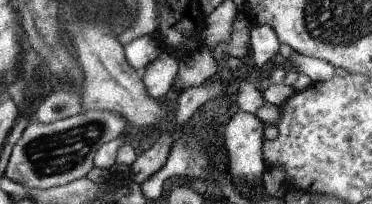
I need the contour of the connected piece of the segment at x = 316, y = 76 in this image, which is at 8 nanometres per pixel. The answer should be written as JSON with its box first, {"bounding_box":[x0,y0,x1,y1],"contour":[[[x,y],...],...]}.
{"bounding_box":[278,43,338,83],"contour":[[[280,43],[278,52],[288,61],[298,72],[306,74],[313,83],[325,82],[332,79],[338,70],[328,61],[318,59],[317,57],[310,57],[294,51],[290,45]]]}

